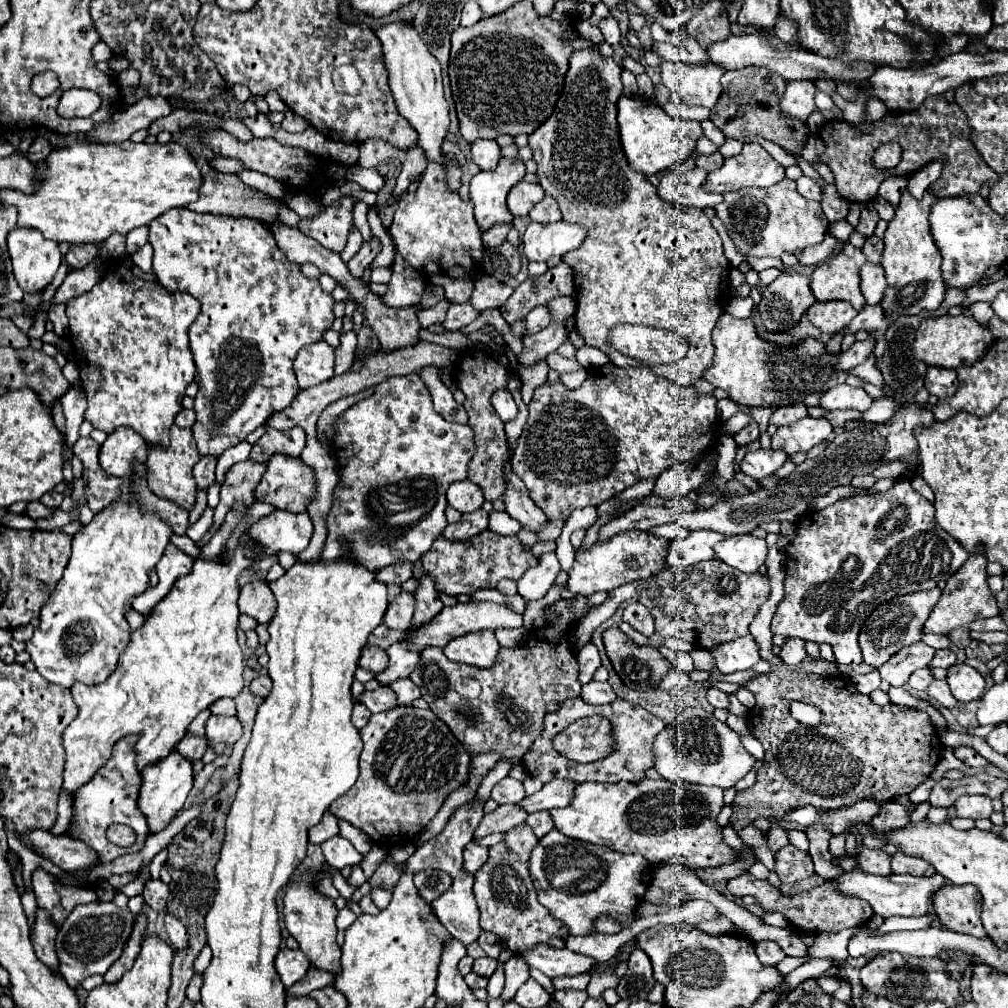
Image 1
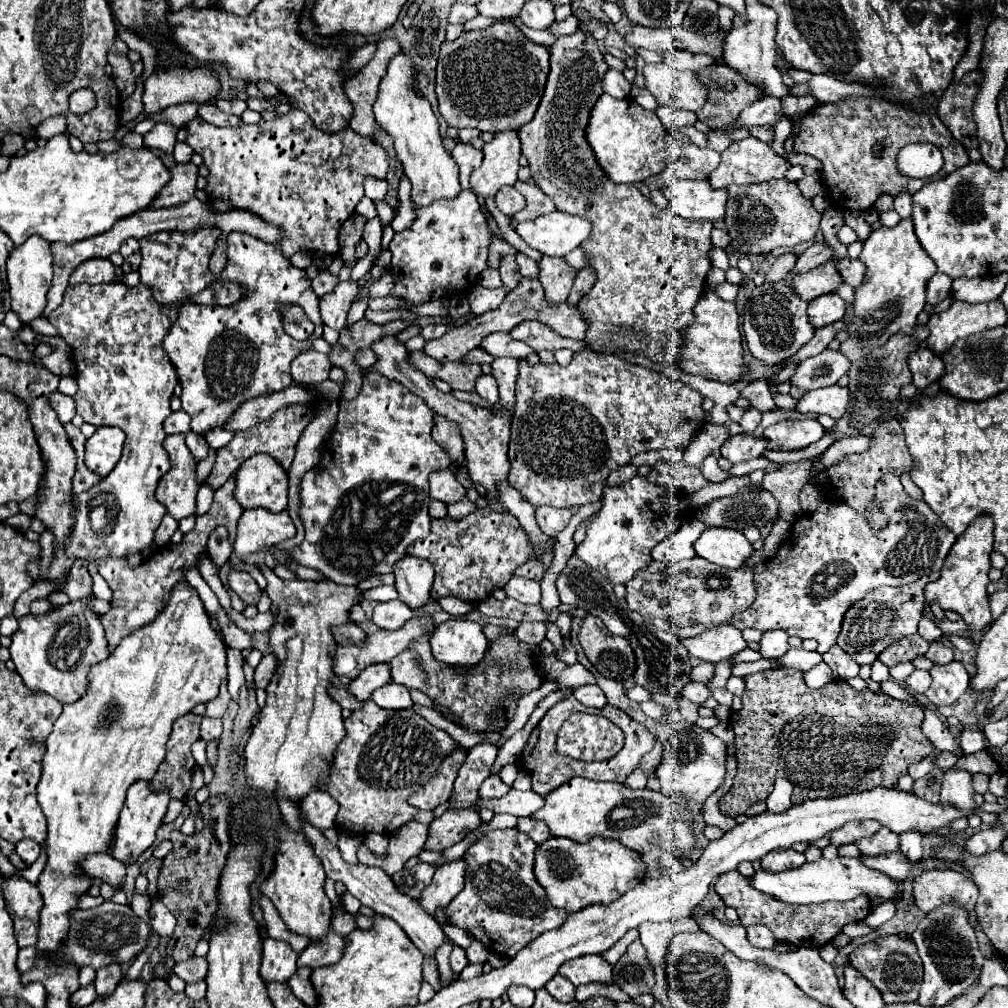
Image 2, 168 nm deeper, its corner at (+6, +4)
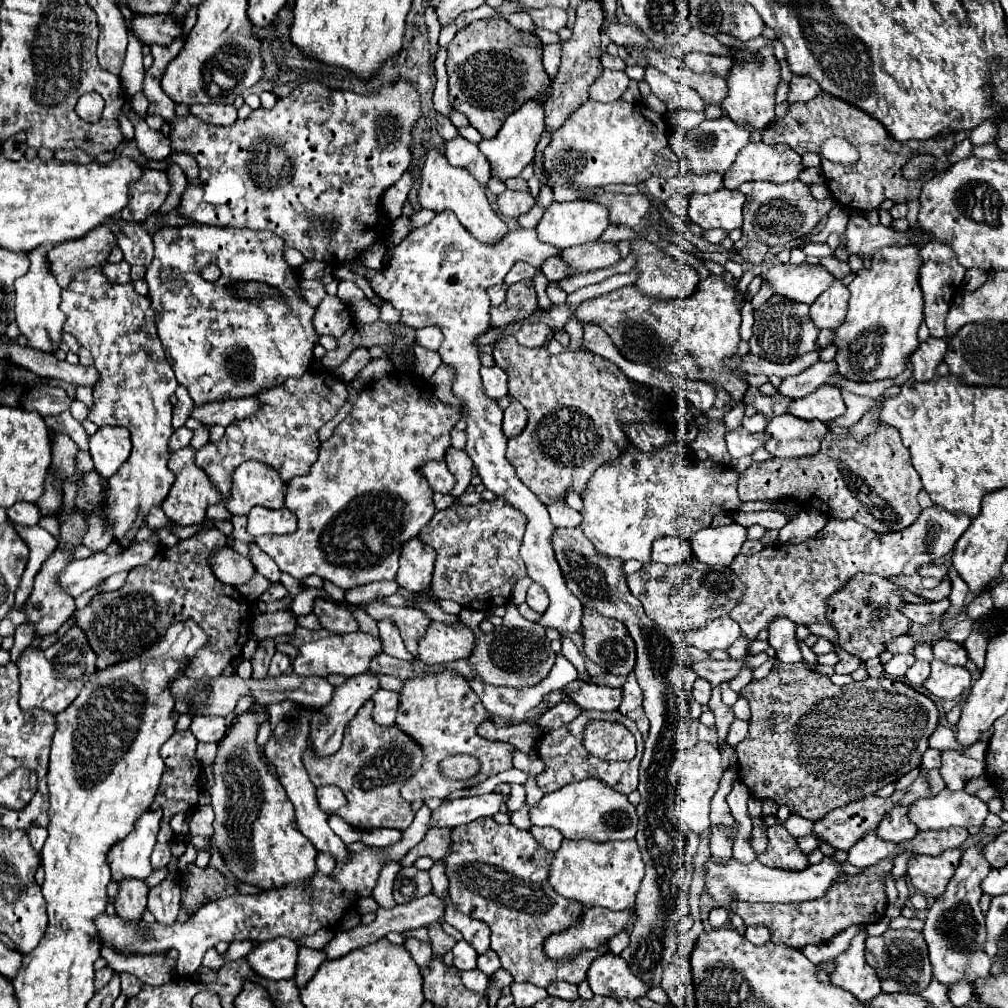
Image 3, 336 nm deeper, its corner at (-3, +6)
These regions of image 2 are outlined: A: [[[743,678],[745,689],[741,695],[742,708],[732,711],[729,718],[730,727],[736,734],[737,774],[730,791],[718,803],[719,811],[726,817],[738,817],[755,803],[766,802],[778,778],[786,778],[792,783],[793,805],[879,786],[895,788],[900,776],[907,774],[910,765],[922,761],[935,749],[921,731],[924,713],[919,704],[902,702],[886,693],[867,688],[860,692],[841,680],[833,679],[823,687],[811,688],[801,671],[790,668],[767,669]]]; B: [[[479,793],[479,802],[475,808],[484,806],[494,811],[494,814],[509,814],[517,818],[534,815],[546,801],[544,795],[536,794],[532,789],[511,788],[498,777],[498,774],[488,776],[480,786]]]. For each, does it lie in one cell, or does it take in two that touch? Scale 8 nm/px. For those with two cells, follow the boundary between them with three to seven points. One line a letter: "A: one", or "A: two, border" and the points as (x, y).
A: one
B: two, border (511, 788), (499, 798), (480, 798)

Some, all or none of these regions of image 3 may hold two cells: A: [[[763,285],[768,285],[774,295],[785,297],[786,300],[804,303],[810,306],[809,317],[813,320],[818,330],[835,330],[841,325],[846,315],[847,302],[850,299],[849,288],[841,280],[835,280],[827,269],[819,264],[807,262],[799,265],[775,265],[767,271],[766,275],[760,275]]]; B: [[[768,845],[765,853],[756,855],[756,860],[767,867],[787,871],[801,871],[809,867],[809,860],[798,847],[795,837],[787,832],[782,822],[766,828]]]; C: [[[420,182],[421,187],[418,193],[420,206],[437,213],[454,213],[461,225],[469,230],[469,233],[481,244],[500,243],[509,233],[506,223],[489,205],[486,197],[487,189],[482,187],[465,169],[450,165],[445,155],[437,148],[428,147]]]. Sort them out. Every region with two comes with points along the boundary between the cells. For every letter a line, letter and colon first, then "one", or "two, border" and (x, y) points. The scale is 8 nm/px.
A: two, border (834, 279), (821, 293), (809, 305)
B: one
C: one

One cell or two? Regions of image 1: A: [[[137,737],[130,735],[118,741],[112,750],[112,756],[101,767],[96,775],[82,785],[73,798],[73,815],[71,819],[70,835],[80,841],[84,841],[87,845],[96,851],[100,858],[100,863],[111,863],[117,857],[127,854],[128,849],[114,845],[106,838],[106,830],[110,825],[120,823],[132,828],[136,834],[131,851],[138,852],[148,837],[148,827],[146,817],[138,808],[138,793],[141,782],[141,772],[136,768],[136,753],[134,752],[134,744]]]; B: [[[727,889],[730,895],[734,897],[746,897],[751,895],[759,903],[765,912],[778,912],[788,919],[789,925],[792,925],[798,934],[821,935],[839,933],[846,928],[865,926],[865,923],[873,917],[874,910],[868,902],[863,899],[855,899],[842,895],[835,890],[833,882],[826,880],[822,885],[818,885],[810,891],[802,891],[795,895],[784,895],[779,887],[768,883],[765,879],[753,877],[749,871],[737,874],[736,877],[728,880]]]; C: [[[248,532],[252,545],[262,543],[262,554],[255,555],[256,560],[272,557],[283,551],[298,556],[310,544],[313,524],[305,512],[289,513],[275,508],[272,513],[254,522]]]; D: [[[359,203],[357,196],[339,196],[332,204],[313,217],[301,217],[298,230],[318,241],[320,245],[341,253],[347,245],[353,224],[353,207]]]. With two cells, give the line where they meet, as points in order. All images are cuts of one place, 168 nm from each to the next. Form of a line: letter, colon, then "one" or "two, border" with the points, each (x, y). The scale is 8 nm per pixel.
A: one
B: one
C: one
D: one

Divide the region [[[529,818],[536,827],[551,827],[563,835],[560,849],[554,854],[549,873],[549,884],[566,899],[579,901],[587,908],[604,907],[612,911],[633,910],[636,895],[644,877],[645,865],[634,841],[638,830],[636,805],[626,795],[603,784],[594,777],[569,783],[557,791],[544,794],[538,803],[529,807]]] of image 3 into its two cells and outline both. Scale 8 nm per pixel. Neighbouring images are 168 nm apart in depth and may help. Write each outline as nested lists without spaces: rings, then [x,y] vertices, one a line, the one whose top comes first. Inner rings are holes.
[[[594,777],[569,783],[557,791],[544,794],[538,803],[529,807],[529,818],[536,827],[551,827],[560,831],[565,839],[589,840],[594,843],[634,839],[638,830],[636,805],[626,795],[603,784]]]
[[[563,838],[551,862],[548,879],[559,895],[579,901],[587,908],[597,906],[623,911],[633,910],[644,872],[642,855],[634,839],[594,843]]]

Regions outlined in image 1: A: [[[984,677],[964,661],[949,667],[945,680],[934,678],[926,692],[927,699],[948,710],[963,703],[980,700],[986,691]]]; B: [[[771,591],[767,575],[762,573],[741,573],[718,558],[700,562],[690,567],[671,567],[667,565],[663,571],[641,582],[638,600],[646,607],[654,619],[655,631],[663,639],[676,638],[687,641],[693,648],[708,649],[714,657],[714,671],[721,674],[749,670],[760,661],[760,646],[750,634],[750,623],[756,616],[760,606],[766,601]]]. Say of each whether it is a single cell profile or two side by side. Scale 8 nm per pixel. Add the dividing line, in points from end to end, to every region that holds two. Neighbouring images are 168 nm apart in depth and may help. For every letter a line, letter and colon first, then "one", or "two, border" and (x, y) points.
A: two, border (945, 679), (950, 693), (961, 703)
B: two, border (748, 632), (733, 640), (718, 643), (709, 650)

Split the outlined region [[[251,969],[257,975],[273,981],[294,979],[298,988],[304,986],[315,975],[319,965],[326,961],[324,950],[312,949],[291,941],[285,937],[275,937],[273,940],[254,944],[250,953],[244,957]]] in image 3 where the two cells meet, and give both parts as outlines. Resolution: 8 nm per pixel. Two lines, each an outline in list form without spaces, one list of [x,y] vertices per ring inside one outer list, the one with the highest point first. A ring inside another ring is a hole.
[[[285,937],[254,944],[244,957],[257,975],[273,981],[294,979],[300,944]]]
[[[300,945],[294,981],[298,988],[304,986],[315,975],[319,965],[326,961],[324,950],[312,949]]]

